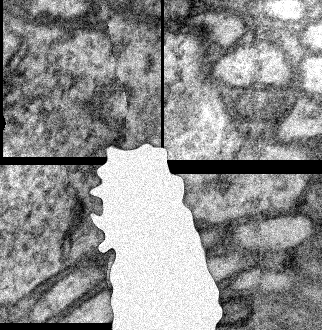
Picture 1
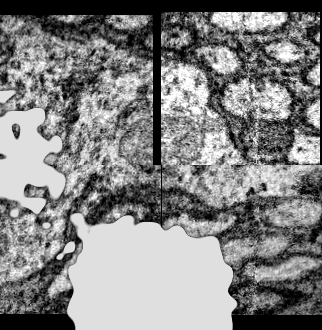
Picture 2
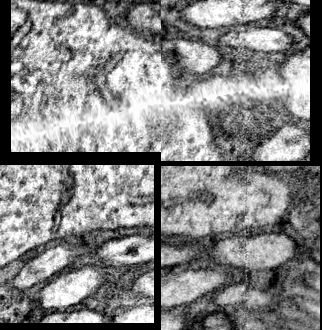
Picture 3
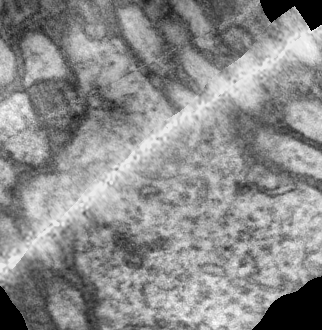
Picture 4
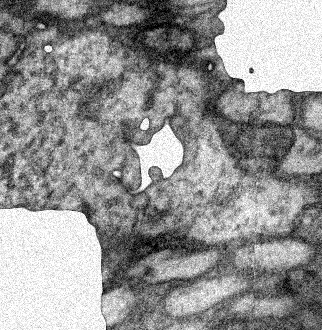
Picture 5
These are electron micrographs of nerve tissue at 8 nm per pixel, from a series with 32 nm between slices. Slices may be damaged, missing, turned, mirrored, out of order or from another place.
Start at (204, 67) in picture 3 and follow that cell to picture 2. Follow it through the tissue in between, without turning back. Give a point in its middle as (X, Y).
(222, 60)

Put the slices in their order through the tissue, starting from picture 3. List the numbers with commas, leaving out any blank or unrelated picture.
3, 1, 5, 4, 2

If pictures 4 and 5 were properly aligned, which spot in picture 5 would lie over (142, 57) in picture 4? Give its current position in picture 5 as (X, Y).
(263, 243)

